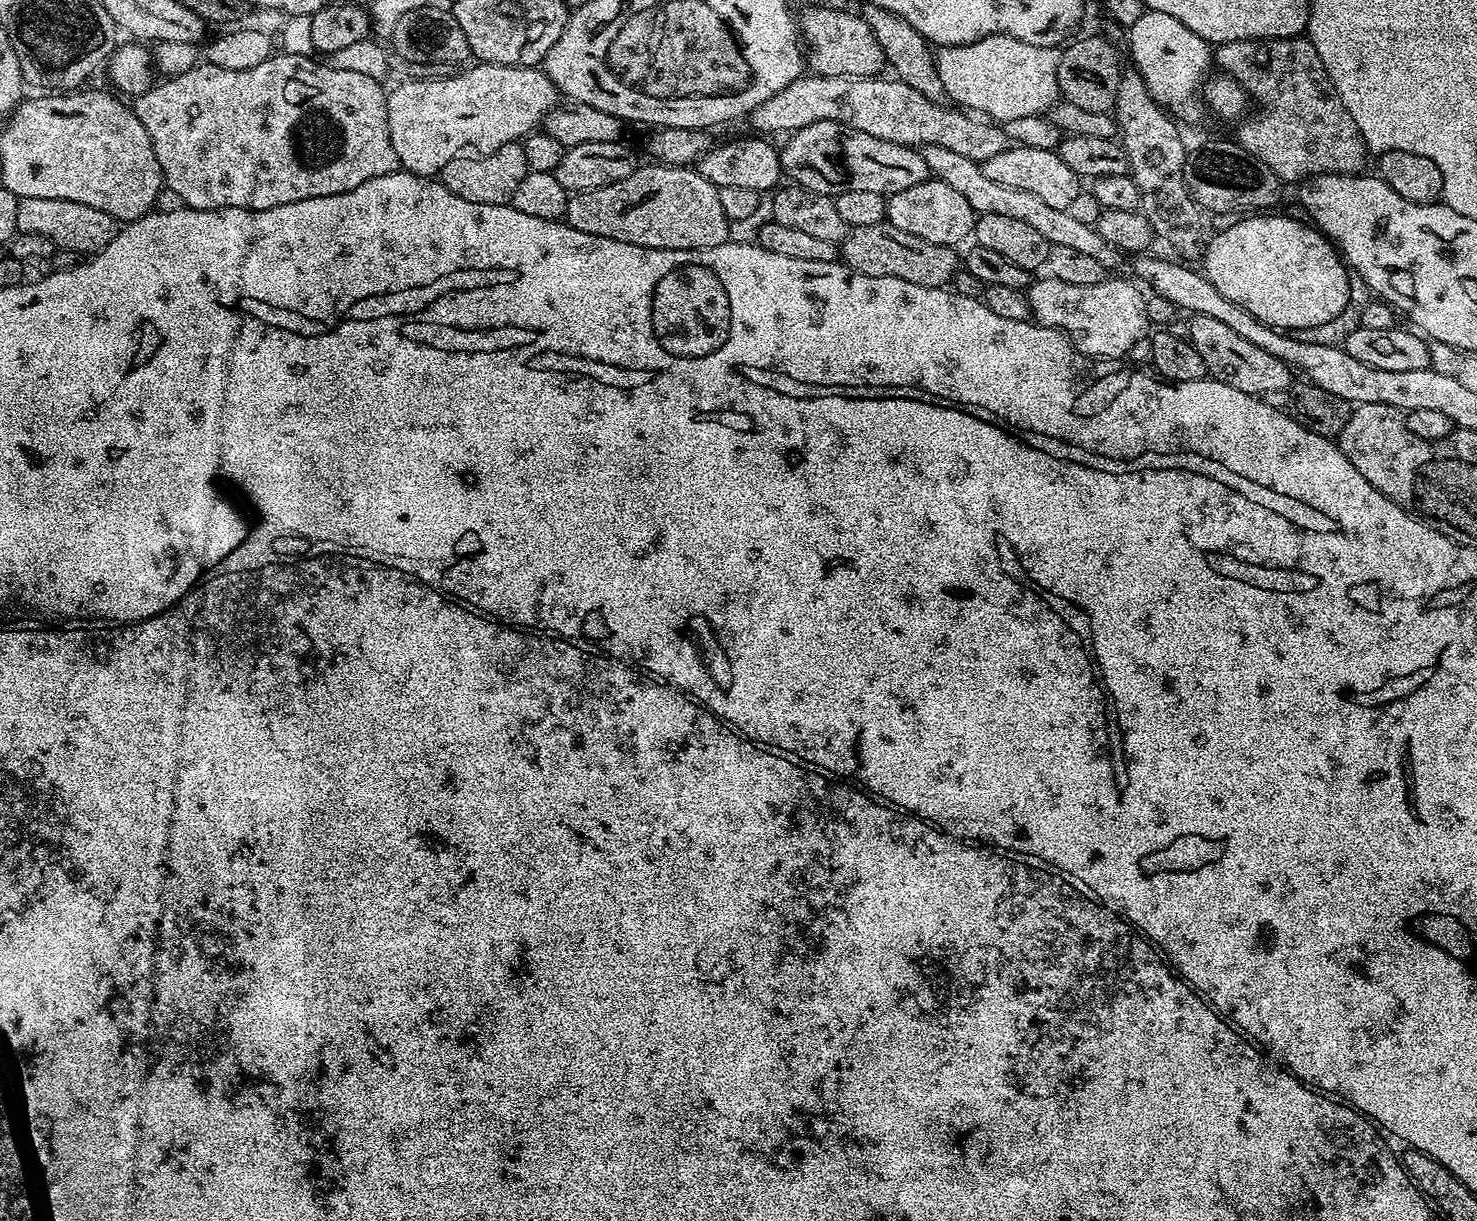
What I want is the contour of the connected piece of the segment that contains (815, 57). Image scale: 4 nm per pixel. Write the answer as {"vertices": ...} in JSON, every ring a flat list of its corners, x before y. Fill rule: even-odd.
{"vertices":[[808,8,799,13,798,27,806,49,806,64,817,76,880,76,886,68,884,51,878,46,878,38,864,21,863,15,852,12,839,12,836,8]]}

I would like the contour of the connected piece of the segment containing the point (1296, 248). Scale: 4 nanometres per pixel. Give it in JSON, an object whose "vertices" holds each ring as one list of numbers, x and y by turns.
{"vertices":[[1252,214,1249,215,1247,218,1240,218,1237,219,1233,224,1230,226,1229,229,1222,230,1218,233,1215,233,1211,238,1212,241,1207,241,1206,247,1203,249,1202,252,1202,261,1204,260,1204,265,1202,265,1202,271,1205,276,1207,276,1208,281,1212,283,1215,288,1218,290,1218,294,1226,294,1226,298,1230,298,1230,302,1238,302,1238,306,1242,306,1246,310,1250,310,1250,314,1254,314,1254,318,1258,318,1262,321,1263,324,1269,324,1271,328,1279,328,1281,330,1289,330,1292,328,1316,328,1316,329,1323,329,1323,324,1328,324,1331,320,1336,320,1339,318,1340,315,1344,312,1344,307,1347,306,1348,302,1350,302,1350,295,1348,290,1348,268,1346,267,1345,261,1342,259,1337,247,1335,244,1332,243,1331,240,1328,239,1327,236,1324,235,1323,232,1317,230,1311,223,1305,222,1303,220,1294,220,1286,215,1277,214,1277,216,1272,216,1276,214]]}

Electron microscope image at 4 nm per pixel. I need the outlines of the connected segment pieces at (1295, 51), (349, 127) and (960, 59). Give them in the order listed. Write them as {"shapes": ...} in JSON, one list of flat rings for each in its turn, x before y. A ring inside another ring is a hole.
{"shapes":[[[1303,35,1290,40,1235,40,1219,45,1214,52,1214,64,1225,76,1232,76,1248,93,1249,101,1260,107,1256,113,1241,119,1235,125,1235,143,1241,144,1255,160,1261,160,1285,185,1311,180,1314,176,1330,174,1360,174,1370,159,1358,126,1350,118,1350,110,1342,106,1318,50]],[[284,52,271,55,268,60,250,70,226,70,221,66,198,62,190,70,159,82,153,83,144,93,135,97,134,111,138,122,146,126,146,134,150,134,150,142,154,146,154,154,158,158,166,187,180,195,184,205,189,208,270,210,274,206,302,202,306,198,322,198,349,192,362,186,362,182,370,182,370,178,382,178,400,168,400,159,398,154,394,154,394,146,390,142,388,92,385,85,374,78,366,78,366,74,358,74,355,70,338,70,328,62,319,64,312,56,295,56]],[[987,36,969,44,949,44,935,53,945,95,953,105,983,112,992,122,1043,116,1061,99,1058,86,1059,47,1030,46,1009,36]]]}

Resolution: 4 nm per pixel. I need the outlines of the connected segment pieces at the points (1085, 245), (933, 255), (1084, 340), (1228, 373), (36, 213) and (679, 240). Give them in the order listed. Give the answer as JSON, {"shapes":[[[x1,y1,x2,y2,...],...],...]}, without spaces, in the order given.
{"shapes":[[[924,146,922,151,929,173,935,179,946,182,946,186,954,186,954,190,958,190,958,194,962,194,962,198,966,198,966,202,970,202,972,209,979,215,1003,214,1005,218,1019,218,1033,230,1038,230,1038,234,1042,234,1050,246,1067,246,1083,252,1102,262,1102,266,1109,270,1119,266,1122,253,1110,246,1110,242,1106,242,1106,238,1102,238,1095,227,1076,221,1066,208,1054,210,1054,206,1027,190,1014,190,1014,186,1001,186,998,182,993,182,991,178,986,178,986,174,982,174,977,161,965,158,962,154,954,154,952,150,942,150,940,146]],[[890,223,874,226,858,226,851,229,842,245,842,260,858,274,874,278,902,278,902,282,914,282,914,286,943,288,951,285,953,276,961,267,957,249,946,244,931,244,926,238,906,234]],[[1109,278,1094,286,1074,286,1071,282,1043,279,1027,289,1035,323,1063,332,1085,356,1124,358,1138,338,1149,335,1148,304,1131,279]],[[1193,315,1188,320,1189,336,1194,350,1202,354,1202,362,1206,362,1206,370,1211,379,1222,382,1226,386,1234,386,1234,390,1242,390,1251,396,1267,398,1274,390,1289,390,1294,384,1293,369,1283,364,1274,354,1254,346,1254,342,1246,342,1238,330,1230,330,1226,322,1218,322,1218,318]],[[26,198,18,199,16,231,26,234,42,234,50,238,57,249,76,251,79,254,95,254,102,251,116,237,118,221,94,206,82,206,82,202,66,202,66,198]],[[648,162,648,165,637,166,634,174,630,178,622,178,622,182,614,182,610,186,598,186,598,190,586,190,585,192,574,192,569,195,568,205,563,214,563,219,574,230,582,230,582,234,594,234,602,238,614,238,618,242,630,242,634,246,643,248,661,248,662,250,702,250,703,248,713,248,729,243,728,238,728,219,725,212,722,211,722,201,718,199,720,189,714,187,704,175,695,167,685,166,683,168,674,168,670,164,659,162]]]}

